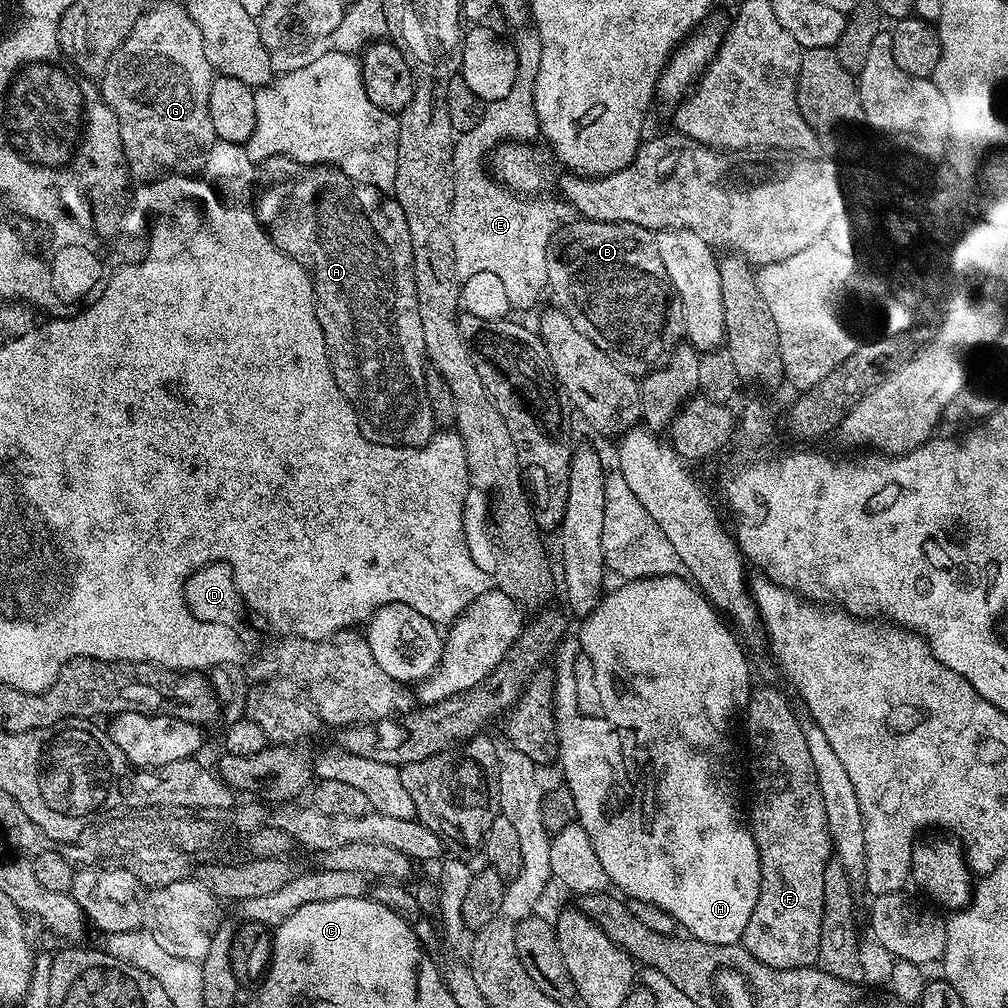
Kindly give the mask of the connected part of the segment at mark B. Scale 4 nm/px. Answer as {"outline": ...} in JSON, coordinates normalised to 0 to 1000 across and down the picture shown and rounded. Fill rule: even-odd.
{"outline":[[[571,216],[568,222],[553,225],[544,242],[542,252],[544,286],[546,294],[569,319],[571,326],[593,347],[604,353],[618,369],[637,375],[642,369],[659,360],[665,346],[676,340],[679,333],[679,316],[675,297],[667,288],[661,272],[657,252],[653,252],[648,227],[629,224],[629,220],[601,220]]]}

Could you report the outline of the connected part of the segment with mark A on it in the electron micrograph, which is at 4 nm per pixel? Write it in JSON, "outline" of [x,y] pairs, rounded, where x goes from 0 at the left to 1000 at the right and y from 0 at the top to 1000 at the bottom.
{"outline":[[[269,155],[257,160],[252,171],[252,205],[254,214],[267,236],[276,248],[283,250],[296,264],[306,269],[310,278],[310,293],[313,304],[315,323],[319,323],[319,331],[323,335],[325,358],[331,371],[331,379],[343,397],[349,400],[353,408],[353,416],[357,419],[357,431],[367,439],[374,442],[380,440],[400,440],[402,442],[420,442],[428,437],[434,428],[433,416],[429,414],[427,399],[423,395],[423,375],[421,367],[423,354],[419,339],[419,315],[415,315],[415,296],[411,284],[411,268],[409,267],[409,241],[407,228],[403,224],[403,212],[399,212],[399,204],[388,193],[366,183],[355,183],[343,173],[334,171],[332,167],[323,163],[301,163],[287,155]]]}

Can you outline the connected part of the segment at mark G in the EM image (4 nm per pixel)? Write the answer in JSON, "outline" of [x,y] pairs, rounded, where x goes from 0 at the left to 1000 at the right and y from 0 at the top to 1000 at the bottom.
{"outline":[[[152,3],[150,7],[136,18],[129,30],[129,34],[123,39],[121,46],[117,46],[117,50],[113,50],[103,74],[98,76],[97,79],[97,86],[101,97],[105,101],[105,105],[109,105],[109,109],[113,109],[113,117],[117,117],[117,133],[121,133],[121,149],[125,153],[125,161],[127,162],[130,178],[135,181],[158,179],[160,175],[170,172],[174,168],[171,166],[178,159],[185,158],[189,151],[200,150],[199,152],[201,152],[203,149],[209,148],[214,139],[212,125],[208,121],[208,85],[212,78],[212,68],[204,58],[204,50],[200,46],[200,34],[196,30],[196,26],[192,26],[192,22],[183,8],[182,3],[154,4]]]}

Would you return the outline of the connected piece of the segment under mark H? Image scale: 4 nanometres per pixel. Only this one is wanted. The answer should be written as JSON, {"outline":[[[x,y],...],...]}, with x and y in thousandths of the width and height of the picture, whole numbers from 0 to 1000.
{"outline":[[[678,570],[640,571],[638,575],[624,575],[616,580],[607,588],[604,586],[596,590],[592,603],[574,616],[575,648],[567,659],[567,667],[551,672],[552,723],[556,737],[554,762],[560,765],[559,777],[569,788],[573,816],[577,823],[581,823],[581,827],[585,827],[585,835],[589,835],[589,843],[597,854],[597,863],[601,863],[603,876],[608,882],[616,881],[611,883],[620,890],[628,889],[639,897],[656,901],[679,920],[676,922],[682,928],[696,935],[732,937],[737,934],[744,907],[748,907],[748,895],[752,895],[754,848],[745,820],[739,811],[738,813],[734,811],[734,802],[726,787],[726,774],[722,771],[722,749],[726,746],[726,738],[722,735],[722,717],[730,705],[733,707],[742,701],[742,692],[748,686],[746,667],[742,664],[737,641],[730,636],[731,628],[719,618],[702,592],[692,589],[691,584]]]}

